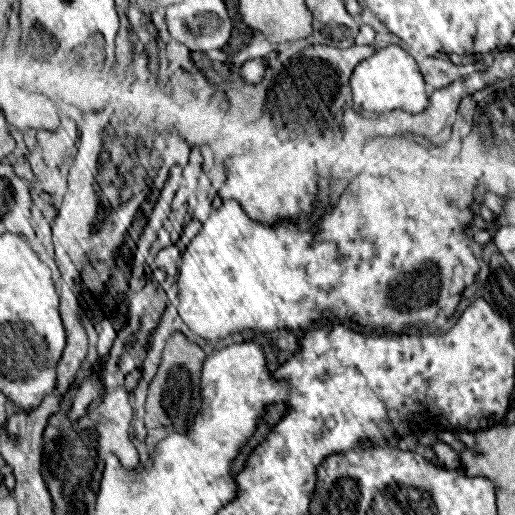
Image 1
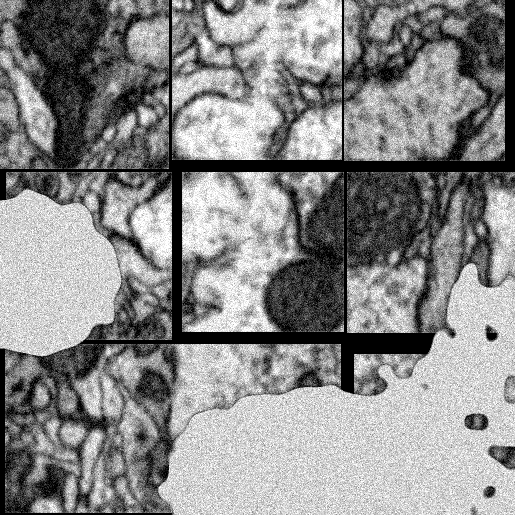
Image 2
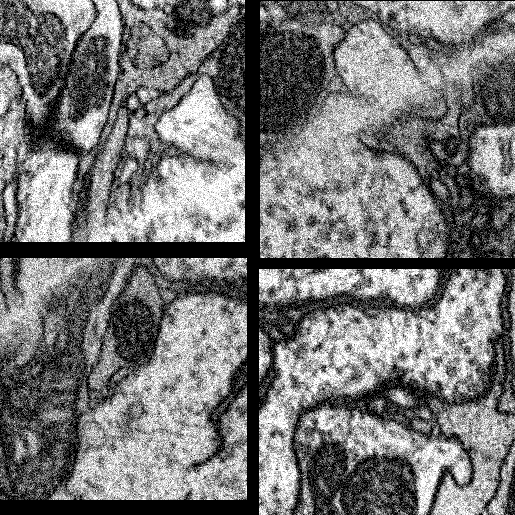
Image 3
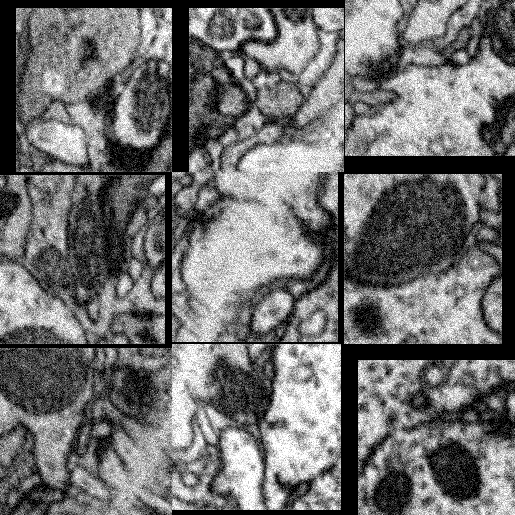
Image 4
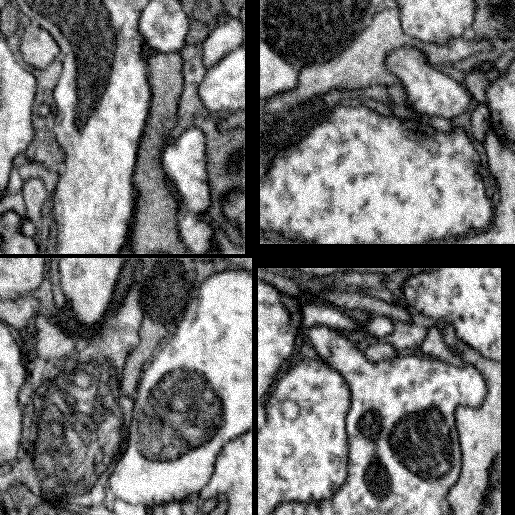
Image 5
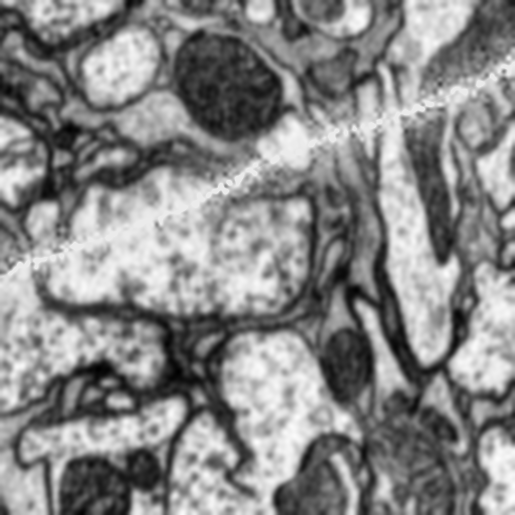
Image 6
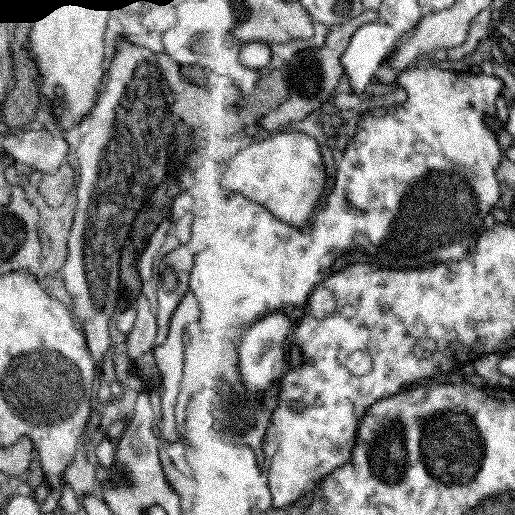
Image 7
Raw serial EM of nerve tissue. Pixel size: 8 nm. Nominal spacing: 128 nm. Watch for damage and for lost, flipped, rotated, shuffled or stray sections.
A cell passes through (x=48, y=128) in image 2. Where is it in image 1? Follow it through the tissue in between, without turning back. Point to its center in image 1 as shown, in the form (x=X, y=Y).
(x=26, y=112)

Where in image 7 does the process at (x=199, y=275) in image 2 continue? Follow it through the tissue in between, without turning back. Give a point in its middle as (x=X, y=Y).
(x=261, y=358)

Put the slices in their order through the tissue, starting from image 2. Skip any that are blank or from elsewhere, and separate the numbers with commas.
2, 4, 7, 1, 3, 6, 5

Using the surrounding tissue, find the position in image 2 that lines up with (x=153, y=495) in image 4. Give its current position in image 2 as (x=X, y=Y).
(x=47, y=454)

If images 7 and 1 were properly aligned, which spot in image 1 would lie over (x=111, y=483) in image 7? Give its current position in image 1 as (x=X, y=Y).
(x=71, y=454)

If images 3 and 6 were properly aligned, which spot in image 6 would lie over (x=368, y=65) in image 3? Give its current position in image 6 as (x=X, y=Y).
(x=137, y=61)

